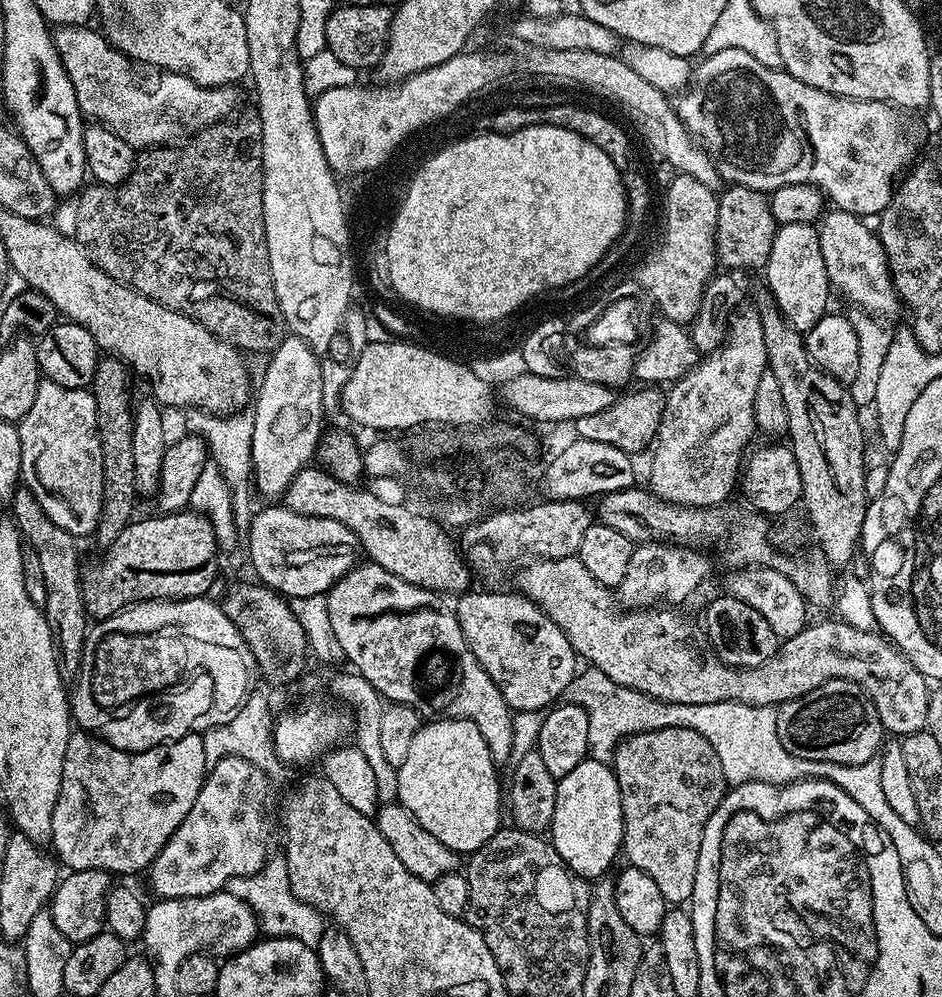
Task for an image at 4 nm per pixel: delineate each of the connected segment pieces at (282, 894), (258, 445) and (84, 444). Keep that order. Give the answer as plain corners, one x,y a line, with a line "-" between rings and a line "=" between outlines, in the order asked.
270,864
253,876
235,876
227,883
224,890
251,906
261,931
267,937
288,936
301,941
303,945
315,948
326,927
325,917
312,904
308,904
292,894
292,888
288,882
287,867
282,864
278,864
278,866
=
288,334
284,341
272,353
268,365
264,368
264,377
259,377
258,391
254,396
254,407
250,415
253,420
252,471
254,473
254,488
264,496
283,497
288,491
290,482
302,469
309,467
310,458
317,455
320,447
322,429
320,423
324,420
326,409
322,402
322,370
321,357
302,338
=
41,379
38,390
34,394
34,406
30,406
30,410
26,410
26,414
18,421
20,430
20,441
22,442
22,466
20,467
20,479
23,487
29,488
34,494
34,498
38,498
38,506
42,506
42,510
46,510
46,514
50,518
50,522
54,522
54,526
62,526
62,530
66,530
72,536
83,538
84,535
95,533
96,523
100,517
102,510
102,446
100,445
100,435
98,434
98,410
96,409
96,398
92,395
88,388
71,388
70,386
58,386
58,382
50,382

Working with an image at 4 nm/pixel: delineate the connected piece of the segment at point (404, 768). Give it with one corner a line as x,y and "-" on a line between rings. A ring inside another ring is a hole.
432,718
421,723
414,734
414,740
410,742
406,762
395,769
395,799
422,827
430,830
430,834
434,834
442,846
450,846
450,850
458,854
471,854
478,851
502,827
502,780
496,777
496,772
498,765
492,761
490,746
474,722

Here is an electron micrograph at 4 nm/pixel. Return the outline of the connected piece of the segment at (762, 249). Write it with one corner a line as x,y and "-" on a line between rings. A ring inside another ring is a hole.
729,185
726,191
719,193
719,198
716,227
716,256
719,265
734,272
742,268
761,269
768,263
778,227
769,208
769,197
750,187

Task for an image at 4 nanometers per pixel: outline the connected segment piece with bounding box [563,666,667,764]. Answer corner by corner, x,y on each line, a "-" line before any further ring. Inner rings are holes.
591,666
579,671
564,691
563,699
582,706
590,722
588,742
589,757
596,761
611,763
615,759
616,748
621,738
634,732
666,729
666,703
646,696
629,687
618,686
602,671

